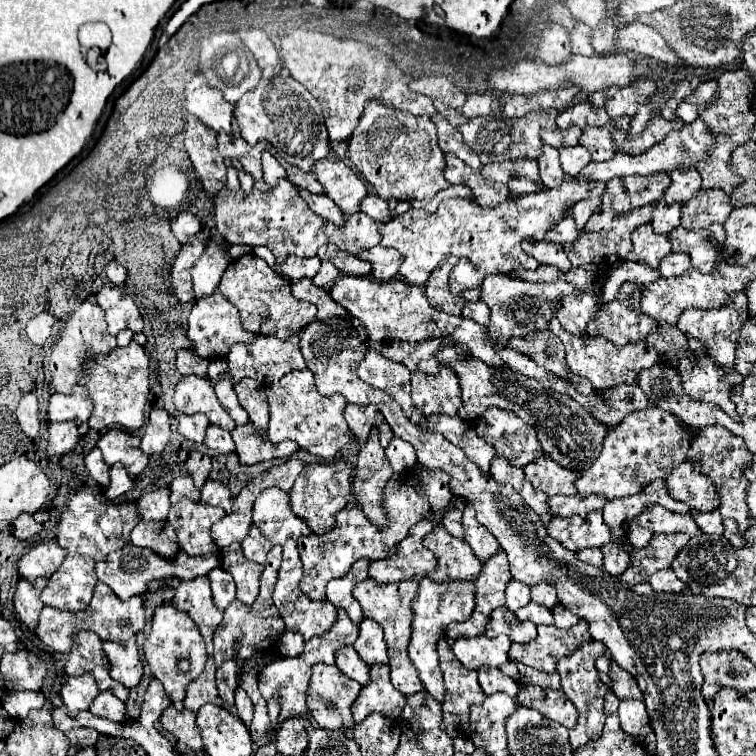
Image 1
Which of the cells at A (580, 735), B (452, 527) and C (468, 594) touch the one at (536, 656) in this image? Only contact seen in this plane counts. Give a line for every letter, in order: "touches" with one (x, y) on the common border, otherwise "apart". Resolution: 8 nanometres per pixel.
A: touches (570, 652)
B: apart
C: apart

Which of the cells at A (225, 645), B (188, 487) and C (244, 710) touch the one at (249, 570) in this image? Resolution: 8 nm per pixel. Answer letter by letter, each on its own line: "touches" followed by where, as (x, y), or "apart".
A: touches (258, 592)
B: apart
C: apart

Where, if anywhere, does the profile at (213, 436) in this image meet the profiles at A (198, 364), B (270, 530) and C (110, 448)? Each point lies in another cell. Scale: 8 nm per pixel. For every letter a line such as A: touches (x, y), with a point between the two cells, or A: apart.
A: apart
B: apart
C: apart

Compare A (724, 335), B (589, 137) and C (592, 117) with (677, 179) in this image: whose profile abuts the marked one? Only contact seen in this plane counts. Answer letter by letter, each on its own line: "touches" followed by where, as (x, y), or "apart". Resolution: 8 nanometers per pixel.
A: apart
B: apart
C: apart

